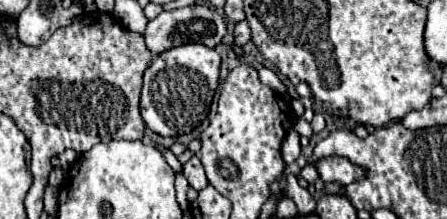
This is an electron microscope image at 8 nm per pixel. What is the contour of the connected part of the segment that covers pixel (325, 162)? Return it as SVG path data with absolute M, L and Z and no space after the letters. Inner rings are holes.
M323 157L315 161L315 169L319 173L319 177L325 183L341 183L341 185L349 185L355 179L361 179L363 171L355 165L351 165L349 159L345 157Z

